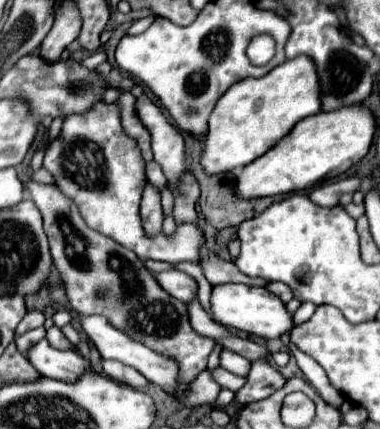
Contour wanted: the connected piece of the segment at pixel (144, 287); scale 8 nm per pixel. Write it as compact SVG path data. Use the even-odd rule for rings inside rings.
M29 181L27 191L43 215L53 263L63 277L67 297L77 313L103 315L119 331L137 337L137 341L161 355L173 357L179 361L179 381L183 383L191 383L207 369L207 357L215 341L191 329L187 305L171 297L131 249L123 249L123 245L111 237L89 229L75 203L55 185L37 185Z

